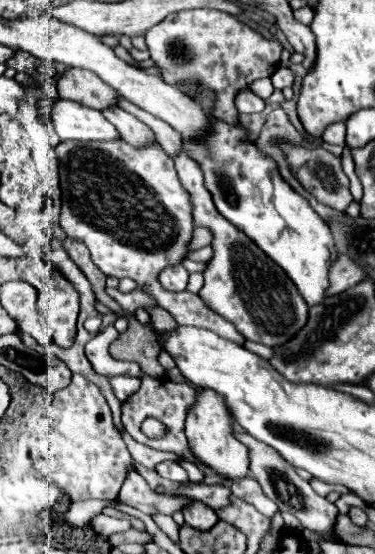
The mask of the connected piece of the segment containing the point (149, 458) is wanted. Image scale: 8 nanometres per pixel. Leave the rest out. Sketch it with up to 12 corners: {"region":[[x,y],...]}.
{"region":[[124,428],[121,434],[133,460],[147,468],[177,460],[171,452],[136,442]]}

